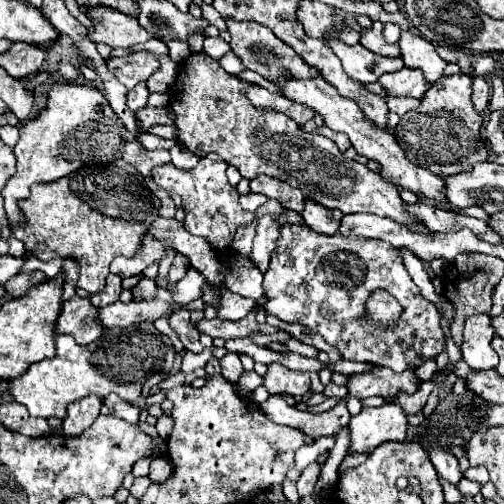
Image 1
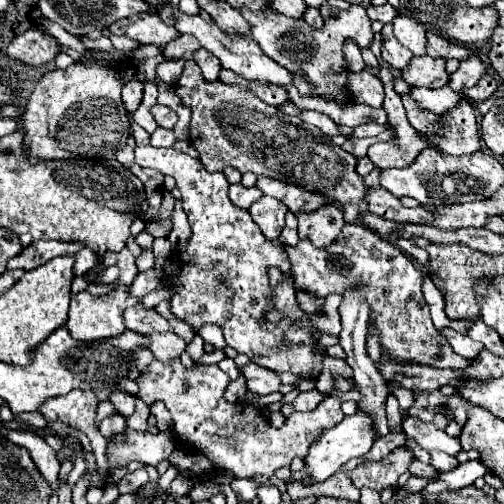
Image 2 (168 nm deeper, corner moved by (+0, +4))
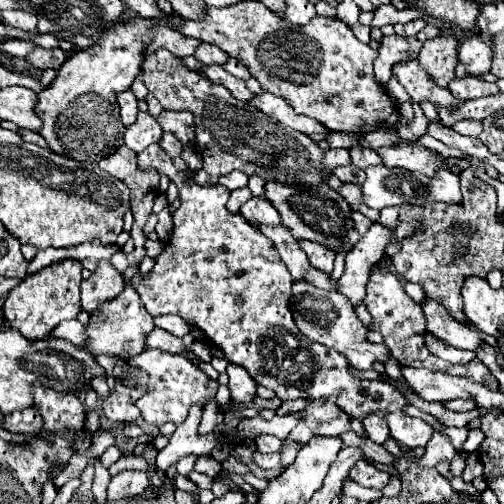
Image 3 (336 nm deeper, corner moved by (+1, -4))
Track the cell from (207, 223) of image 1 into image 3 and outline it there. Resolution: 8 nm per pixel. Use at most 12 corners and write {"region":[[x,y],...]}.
{"region":[[157,144],[141,170],[181,196],[151,316],[201,328],[281,400],[363,420],[405,412],[383,380],[297,330],[271,240]]}

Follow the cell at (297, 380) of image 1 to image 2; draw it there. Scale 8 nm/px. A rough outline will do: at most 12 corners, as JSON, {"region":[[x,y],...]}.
{"region":[[258,364],[242,366],[248,392],[272,394],[280,388],[276,372]]}

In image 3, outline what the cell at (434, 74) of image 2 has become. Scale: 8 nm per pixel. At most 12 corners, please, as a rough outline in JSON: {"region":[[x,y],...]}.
{"region":[[449,28],[417,58],[437,86],[455,78],[457,40]]}

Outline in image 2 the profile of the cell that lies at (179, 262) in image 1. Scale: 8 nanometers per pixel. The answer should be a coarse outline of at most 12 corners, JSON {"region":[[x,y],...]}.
{"region":[[116,284],[108,294],[74,294],[66,328],[81,342],[120,336],[122,312],[170,296],[158,286],[142,298]]}

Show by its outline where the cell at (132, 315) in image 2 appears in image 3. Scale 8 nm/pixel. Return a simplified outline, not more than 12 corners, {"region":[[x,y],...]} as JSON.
{"region":[[155,328],[149,332],[147,346],[165,352],[185,350],[181,338]]}

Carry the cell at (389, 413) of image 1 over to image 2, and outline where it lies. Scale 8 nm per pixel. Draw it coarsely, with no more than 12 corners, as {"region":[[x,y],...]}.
{"region":[[364,412],[344,416],[310,444],[292,478],[324,482],[378,436]]}

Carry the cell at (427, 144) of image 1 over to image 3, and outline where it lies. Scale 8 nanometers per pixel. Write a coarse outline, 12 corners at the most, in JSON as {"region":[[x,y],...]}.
{"region":[[467,38],[459,48],[465,74],[491,68],[491,40]]}

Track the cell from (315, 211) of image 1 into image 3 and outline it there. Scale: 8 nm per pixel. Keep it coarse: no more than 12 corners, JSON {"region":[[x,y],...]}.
{"region":[[299,240],[313,268],[331,274],[335,250]]}

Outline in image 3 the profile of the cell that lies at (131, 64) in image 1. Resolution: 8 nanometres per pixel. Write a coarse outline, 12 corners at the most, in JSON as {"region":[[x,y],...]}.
{"region":[[201,42],[195,58],[203,64],[225,64],[227,54]]}

